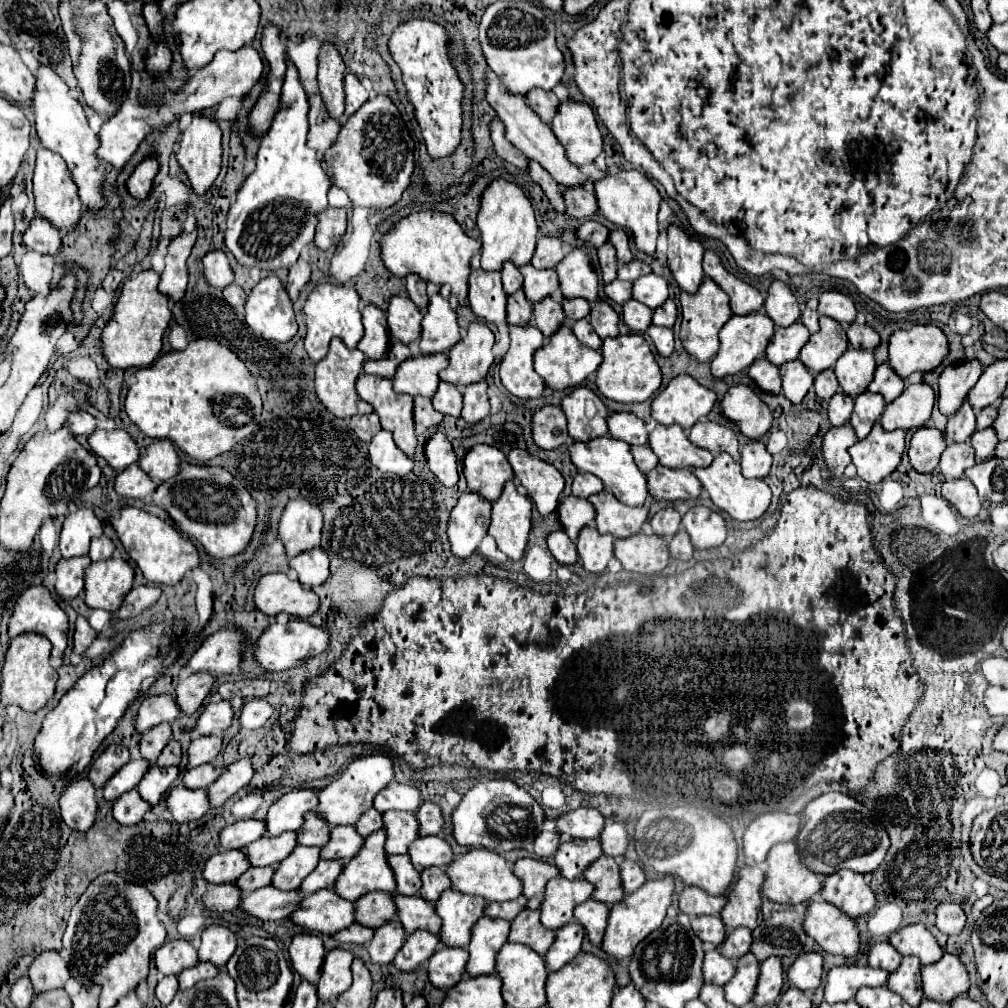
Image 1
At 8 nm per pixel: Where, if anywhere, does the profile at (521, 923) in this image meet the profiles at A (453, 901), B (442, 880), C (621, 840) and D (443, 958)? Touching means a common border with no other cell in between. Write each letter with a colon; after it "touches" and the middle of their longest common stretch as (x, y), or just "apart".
A: apart
B: apart
C: apart
D: apart

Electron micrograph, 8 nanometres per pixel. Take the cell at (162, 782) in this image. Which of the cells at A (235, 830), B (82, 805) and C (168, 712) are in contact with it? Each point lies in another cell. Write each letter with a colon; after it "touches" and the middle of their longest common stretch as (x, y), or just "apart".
A: apart
B: apart
C: apart

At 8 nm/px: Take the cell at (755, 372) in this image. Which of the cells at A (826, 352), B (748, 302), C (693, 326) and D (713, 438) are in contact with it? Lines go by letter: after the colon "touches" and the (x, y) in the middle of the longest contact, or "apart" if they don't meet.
A: apart
B: apart
C: apart
D: apart

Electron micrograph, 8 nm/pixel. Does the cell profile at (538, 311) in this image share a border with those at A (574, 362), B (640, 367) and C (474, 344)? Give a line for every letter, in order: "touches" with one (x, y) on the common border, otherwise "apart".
A: touches (555, 330)
B: apart
C: apart

